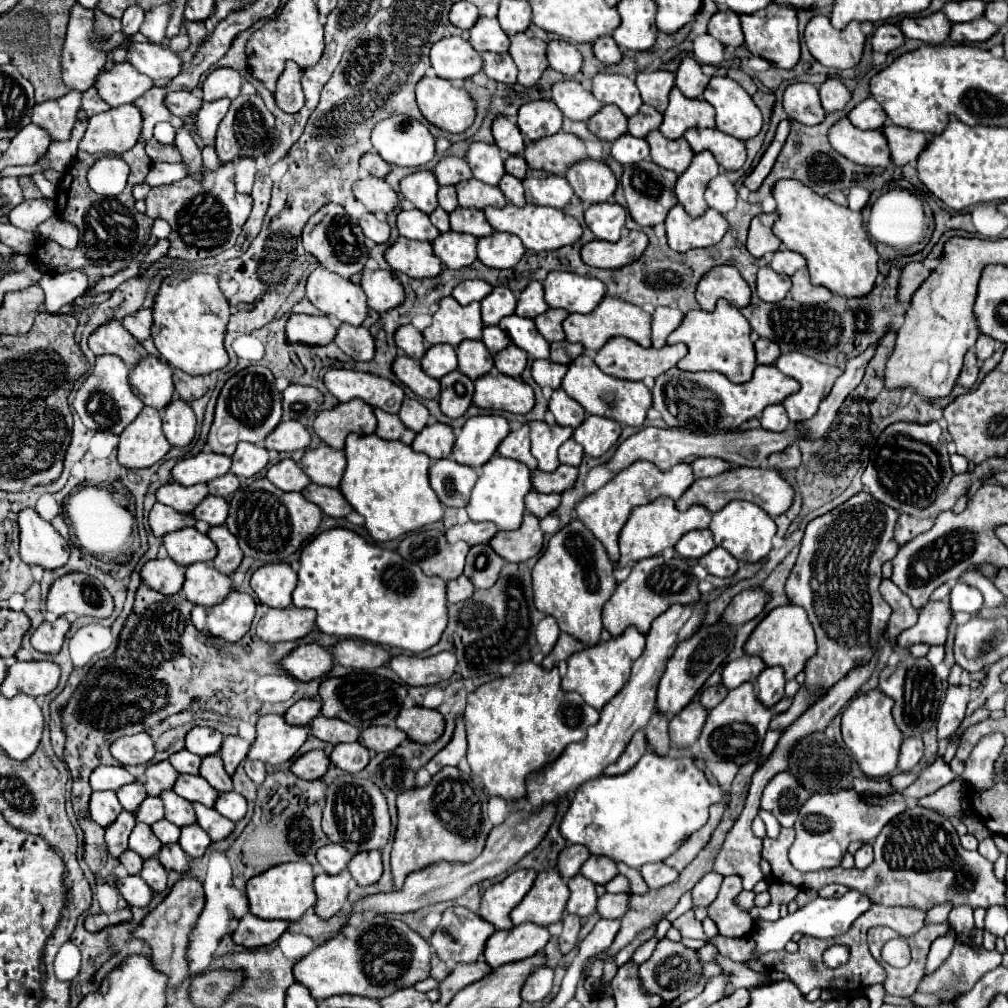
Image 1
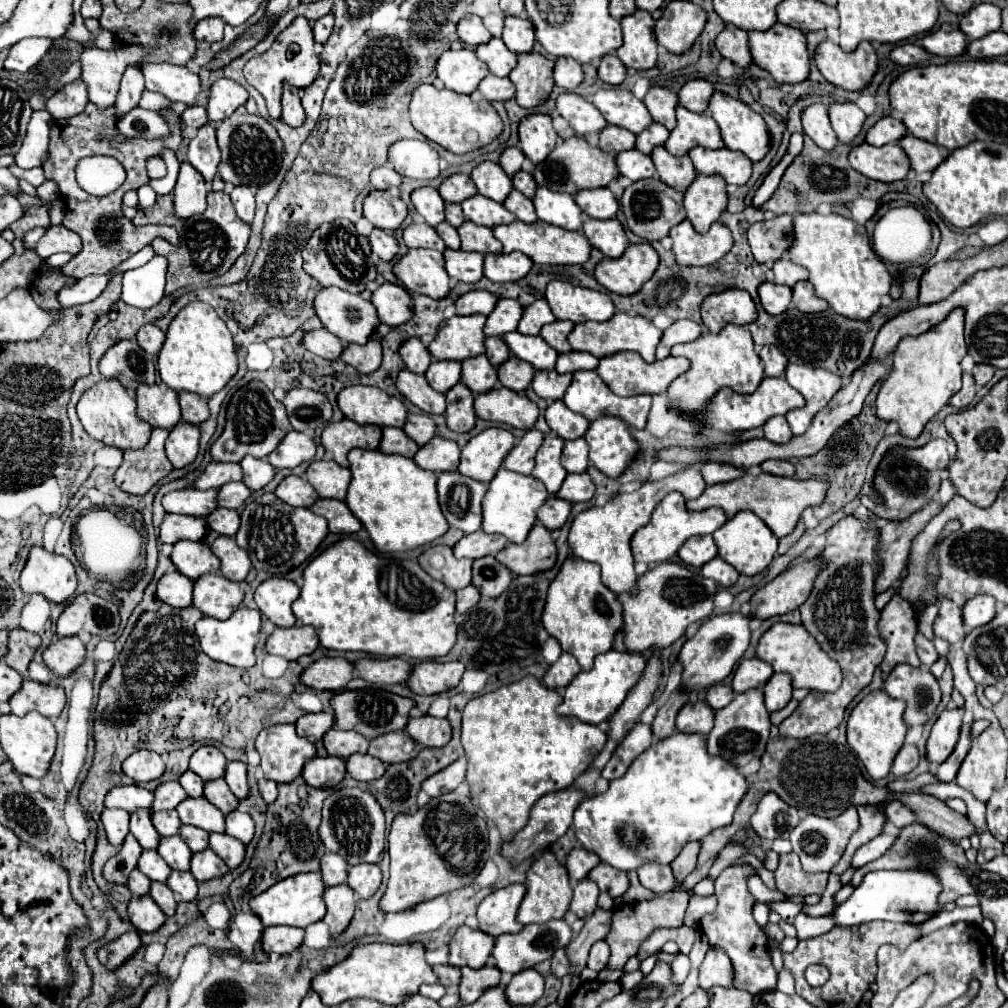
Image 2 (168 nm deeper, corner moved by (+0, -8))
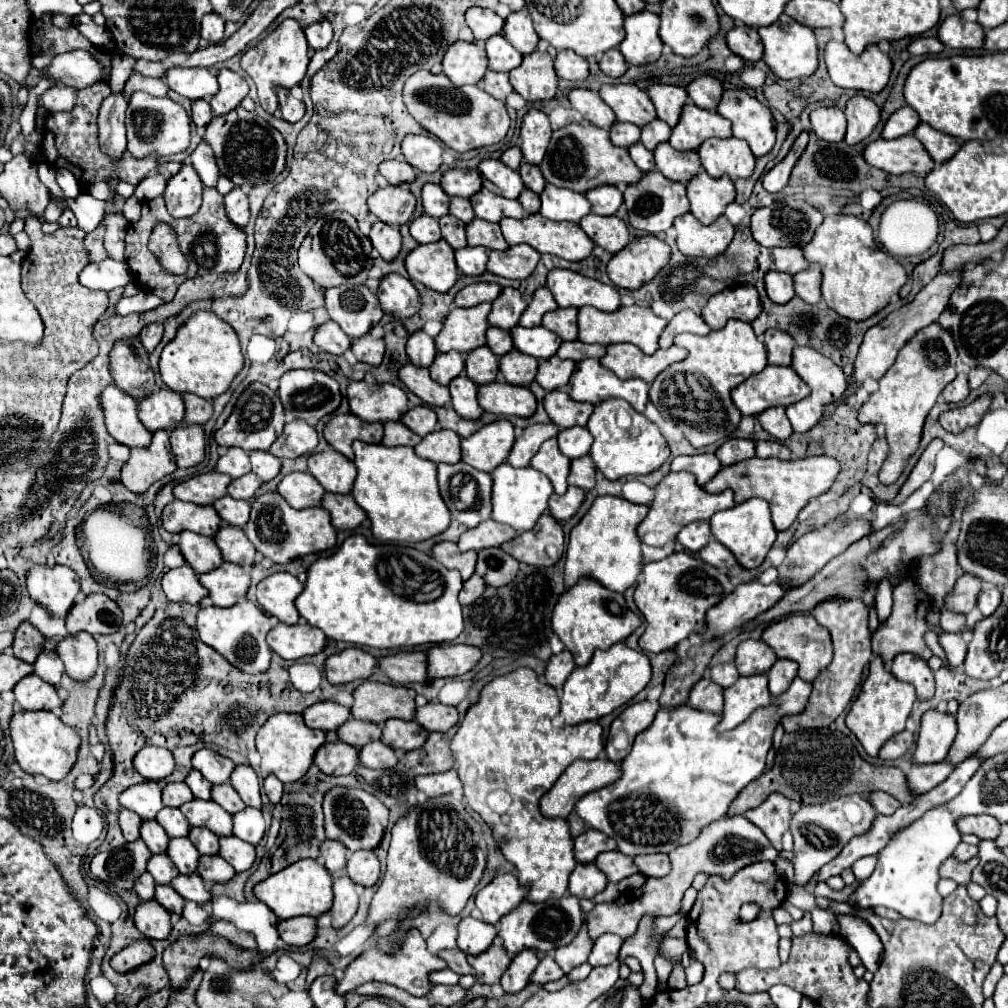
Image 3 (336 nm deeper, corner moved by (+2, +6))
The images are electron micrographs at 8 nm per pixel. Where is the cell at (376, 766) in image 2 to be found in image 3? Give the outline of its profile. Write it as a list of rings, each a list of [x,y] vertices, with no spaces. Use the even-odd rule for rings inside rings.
[[[370,742],[360,750],[360,764],[366,768],[394,768],[398,762],[396,750],[382,742]]]

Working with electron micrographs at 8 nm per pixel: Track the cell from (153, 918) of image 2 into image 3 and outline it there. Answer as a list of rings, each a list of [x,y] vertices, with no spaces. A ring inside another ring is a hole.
[[[156,900],[142,902],[136,908],[134,914],[136,928],[148,938],[148,940],[168,940],[172,924],[170,924],[170,912],[164,910]]]

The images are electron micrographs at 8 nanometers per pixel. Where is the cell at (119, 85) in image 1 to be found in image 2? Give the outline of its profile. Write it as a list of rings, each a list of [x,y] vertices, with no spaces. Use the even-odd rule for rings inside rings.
[[[128,46],[118,50],[100,50],[88,48],[82,52],[82,80],[88,86],[88,98],[98,108],[114,106],[118,96],[120,78],[126,66],[139,63],[141,58],[153,51],[153,48]]]

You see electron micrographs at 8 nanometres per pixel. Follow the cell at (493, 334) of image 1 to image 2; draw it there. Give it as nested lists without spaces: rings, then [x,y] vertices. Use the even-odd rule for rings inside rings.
[[[500,336],[486,338],[484,344],[486,344],[486,356],[488,356],[490,364],[500,366],[502,362],[506,362],[510,358],[510,350],[506,348],[506,342]]]

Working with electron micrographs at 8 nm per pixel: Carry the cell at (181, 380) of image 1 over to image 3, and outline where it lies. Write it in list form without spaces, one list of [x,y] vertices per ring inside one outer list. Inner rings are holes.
[[[184,394],[186,404],[186,424],[206,424],[212,416],[212,402],[196,396],[196,394]]]

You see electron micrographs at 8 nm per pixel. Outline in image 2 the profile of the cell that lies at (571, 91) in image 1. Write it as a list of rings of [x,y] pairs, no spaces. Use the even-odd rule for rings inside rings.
[[[564,92],[556,98],[556,110],[562,118],[570,122],[572,130],[578,136],[584,136],[585,139],[596,137],[596,141],[591,141],[591,143],[596,142],[596,146],[598,145],[599,132],[606,126],[606,120],[592,102],[588,102],[580,94]]]

